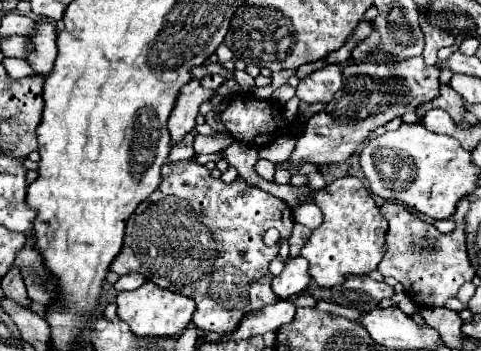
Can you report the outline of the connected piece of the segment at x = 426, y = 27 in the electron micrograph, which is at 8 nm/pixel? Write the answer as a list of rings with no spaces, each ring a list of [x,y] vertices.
[[[421,17],[419,23],[421,23],[421,31],[423,31],[423,35],[425,35],[423,59],[425,59],[427,65],[435,65],[435,63],[437,63],[437,51],[439,51],[441,47],[451,47],[455,41],[449,39],[445,31],[439,31],[439,29],[435,29],[433,25],[429,25],[425,17]]]

